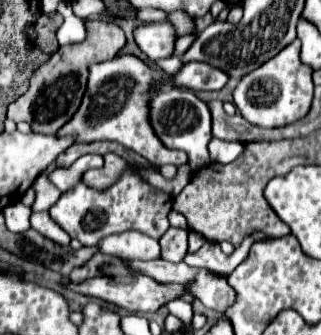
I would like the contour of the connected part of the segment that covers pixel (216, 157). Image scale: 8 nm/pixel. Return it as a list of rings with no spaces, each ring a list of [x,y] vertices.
[[[213,137],[208,145],[210,161],[212,163],[230,163],[242,153],[244,145],[238,143],[225,143],[223,140]]]

